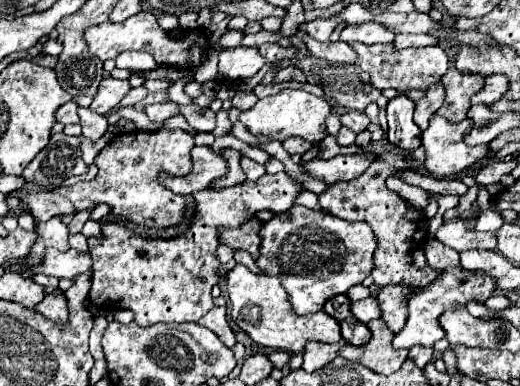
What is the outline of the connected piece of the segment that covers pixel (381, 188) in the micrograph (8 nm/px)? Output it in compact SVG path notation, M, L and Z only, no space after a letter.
M386 151L386 153L378 155L378 159L368 167L368 171L364 171L364 175L360 175L348 183L330 185L328 191L324 191L320 195L320 205L324 211L328 211L340 219L366 221L372 227L372 231L378 239L372 277L378 287L384 287L384 285L402 285L408 289L426 287L440 275L440 271L436 271L432 267L424 267L424 269L414 267L412 251L416 247L420 247L422 241L426 239L428 221L426 221L424 213L416 211L410 203L400 199L394 191L390 191L384 185L384 179L394 175L394 171L398 171L398 169L410 169L410 165L404 161L404 157L398 151Z

